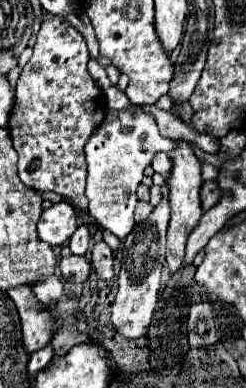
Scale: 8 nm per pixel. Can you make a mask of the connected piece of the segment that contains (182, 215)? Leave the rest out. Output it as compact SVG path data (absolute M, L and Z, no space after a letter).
M179 141L179 147L173 149L171 159L173 159L173 169L171 169L171 175L169 175L171 221L169 221L169 229L167 229L167 267L169 267L171 273L175 273L183 265L187 237L197 227L197 223L199 223L199 219L203 215L201 203L199 203L199 189L201 189L203 179L201 179L201 163L193 153L191 143Z

